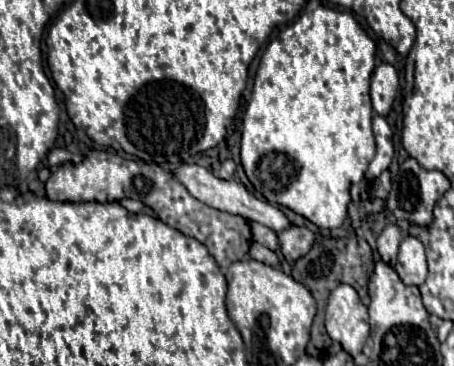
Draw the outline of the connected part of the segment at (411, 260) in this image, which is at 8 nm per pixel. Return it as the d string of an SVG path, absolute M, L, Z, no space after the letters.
M404 236L400 244L400 252L398 252L396 272L406 286L412 286L412 284L420 286L426 280L426 274L428 274L426 254L420 240L412 236Z

